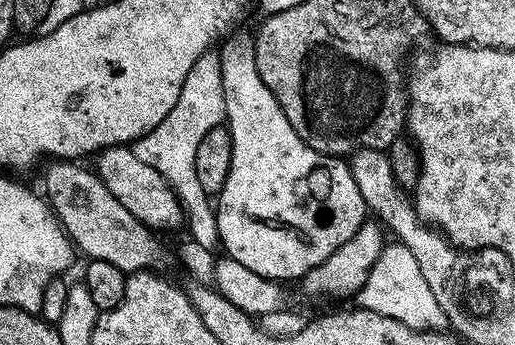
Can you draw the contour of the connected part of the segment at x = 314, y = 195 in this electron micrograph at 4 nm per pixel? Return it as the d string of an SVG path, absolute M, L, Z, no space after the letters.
M230 37L219 50L221 75L223 76L223 96L225 97L225 122L231 136L231 168L227 172L227 184L223 184L220 194L216 195L215 198L217 223L221 237L220 245L223 250L225 246L224 253L228 257L239 260L239 264L243 264L243 268L251 268L251 272L259 272L259 276L274 280L286 280L285 278L299 280L304 274L311 272L311 268L323 264L323 260L327 260L331 256L331 252L335 252L343 244L347 244L347 240L351 240L351 236L355 236L355 232L367 221L365 201L363 196L359 196L359 187L355 185L355 176L351 176L348 161L337 156L320 154L318 150L311 148L299 137L295 128L291 128L287 116L283 116L283 112L279 108L279 100L275 100L275 96L271 96L267 84L263 84L263 80L259 76L253 55L252 41L248 37L246 39L232 38Z

